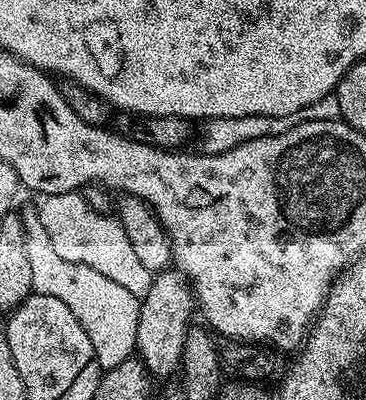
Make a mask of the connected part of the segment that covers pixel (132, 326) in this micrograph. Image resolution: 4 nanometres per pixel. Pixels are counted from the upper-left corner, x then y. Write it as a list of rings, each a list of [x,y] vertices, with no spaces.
[[[38,208],[22,210],[21,216],[25,223],[25,248],[33,270],[34,292],[61,299],[61,303],[65,303],[65,307],[69,307],[69,311],[77,315],[77,323],[85,327],[85,335],[89,335],[89,343],[93,343],[100,370],[117,367],[125,358],[136,352],[140,298],[121,287],[121,283],[113,283],[113,279],[101,275],[101,271],[93,271],[93,267],[61,259],[41,223]]]

